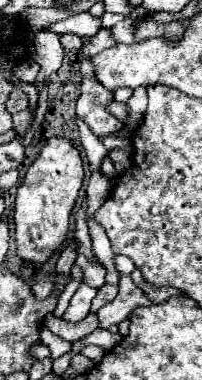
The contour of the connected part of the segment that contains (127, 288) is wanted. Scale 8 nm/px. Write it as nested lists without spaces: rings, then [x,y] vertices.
[[[117,256],[115,264],[119,270],[119,284],[117,284],[119,294],[115,296],[113,302],[105,304],[97,312],[101,328],[109,328],[113,324],[119,324],[131,316],[133,308],[143,308],[143,306],[151,304],[149,298],[145,296],[145,292],[141,288],[137,288],[131,280],[131,272],[135,270],[135,264],[127,256]]]

